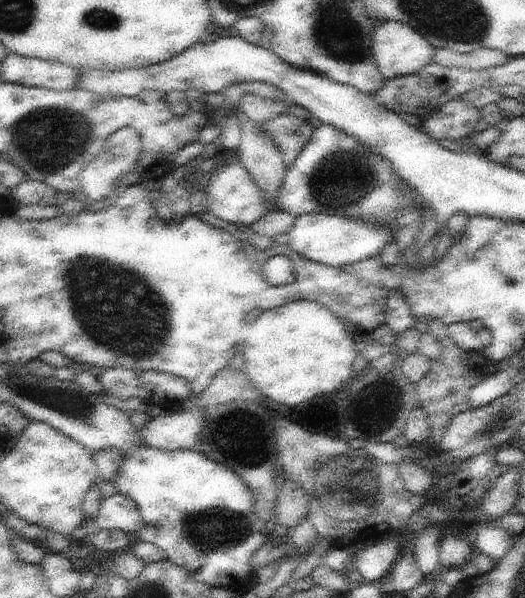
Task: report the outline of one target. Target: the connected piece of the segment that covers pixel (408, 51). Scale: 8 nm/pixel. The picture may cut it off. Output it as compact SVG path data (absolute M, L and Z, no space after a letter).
M386 21L386 23L376 23L370 51L376 59L376 65L378 65L378 71L382 73L382 77L394 79L394 77L402 77L402 75L416 75L418 71L422 71L424 65L432 63L436 49L414 27L404 25L400 21Z

